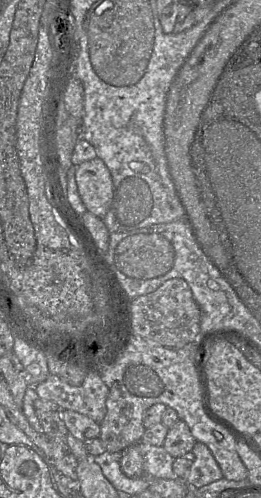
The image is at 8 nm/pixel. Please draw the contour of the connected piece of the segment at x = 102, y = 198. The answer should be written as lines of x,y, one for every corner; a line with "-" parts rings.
98,157
79,164
76,182
87,211
103,220
114,198
113,180
107,165

